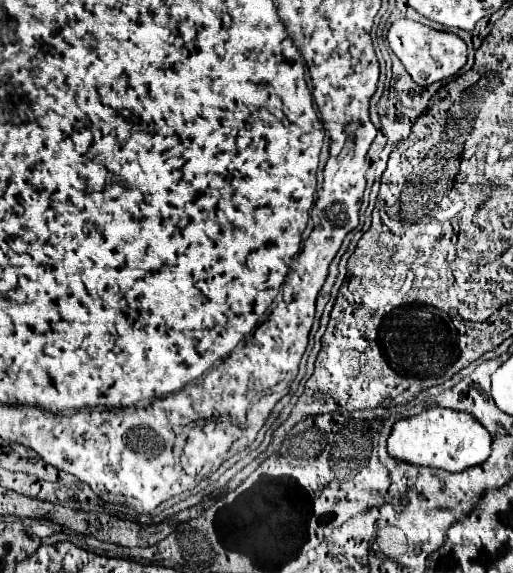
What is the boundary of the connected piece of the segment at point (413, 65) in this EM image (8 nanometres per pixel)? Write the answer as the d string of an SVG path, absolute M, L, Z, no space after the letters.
M398 19L388 29L388 45L396 53L396 57L404 63L406 71L412 75L412 79L426 87L434 81L450 79L466 65L466 43L448 31L438 31L428 25L410 21L410 19Z

